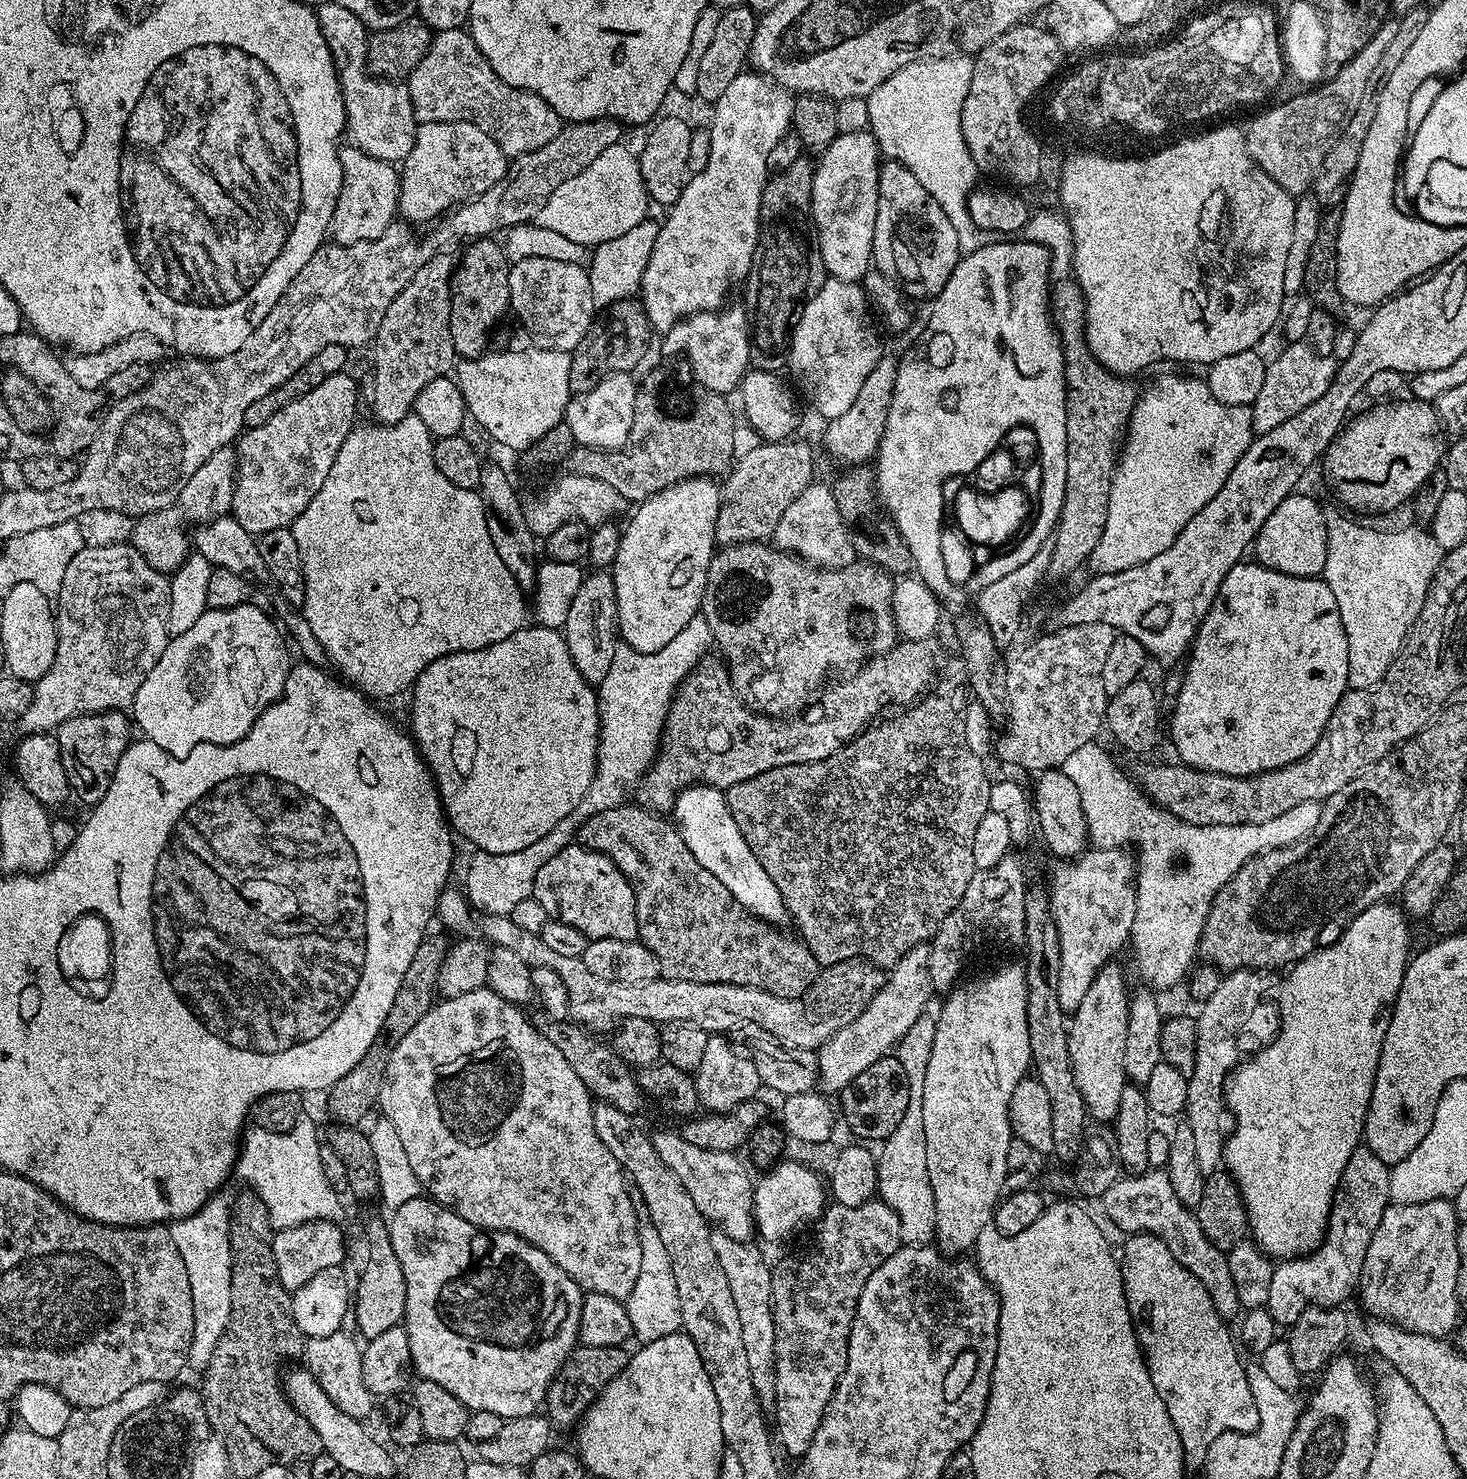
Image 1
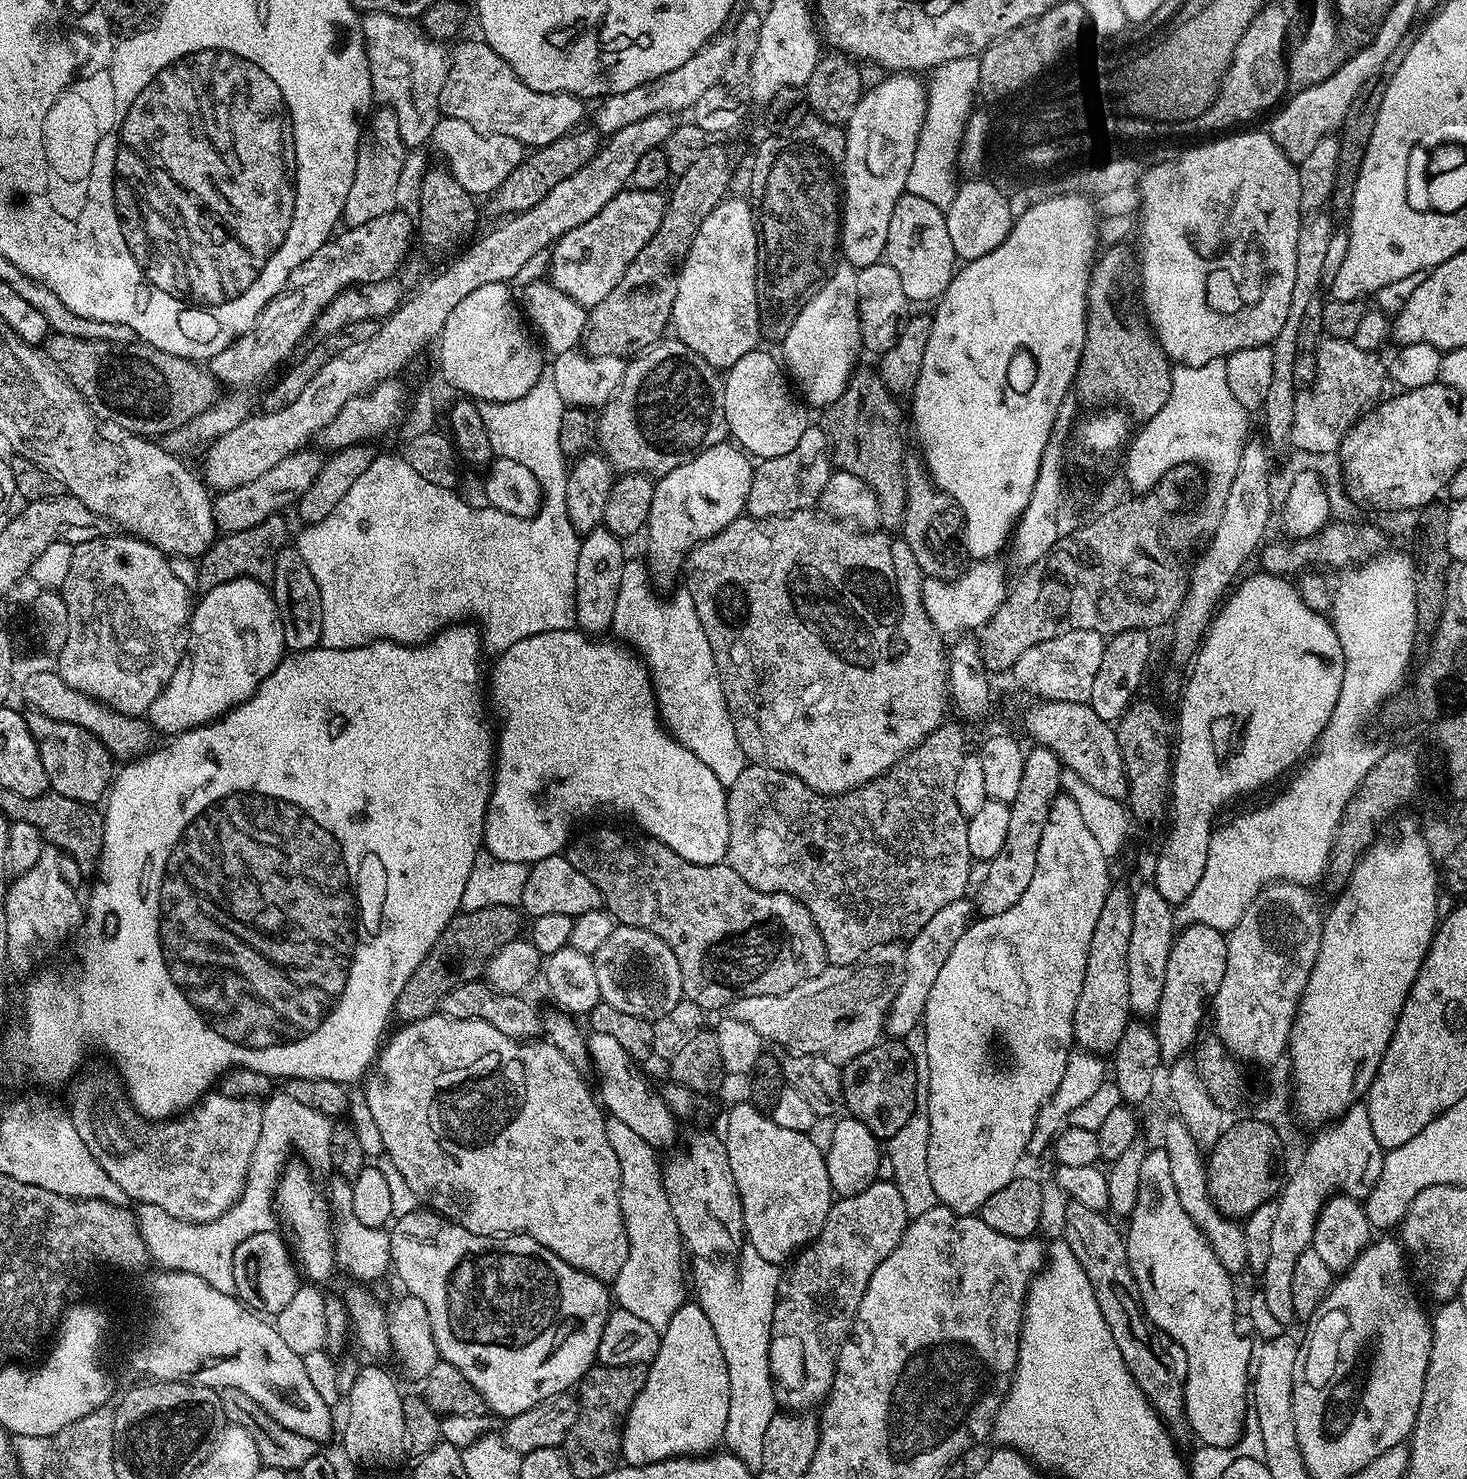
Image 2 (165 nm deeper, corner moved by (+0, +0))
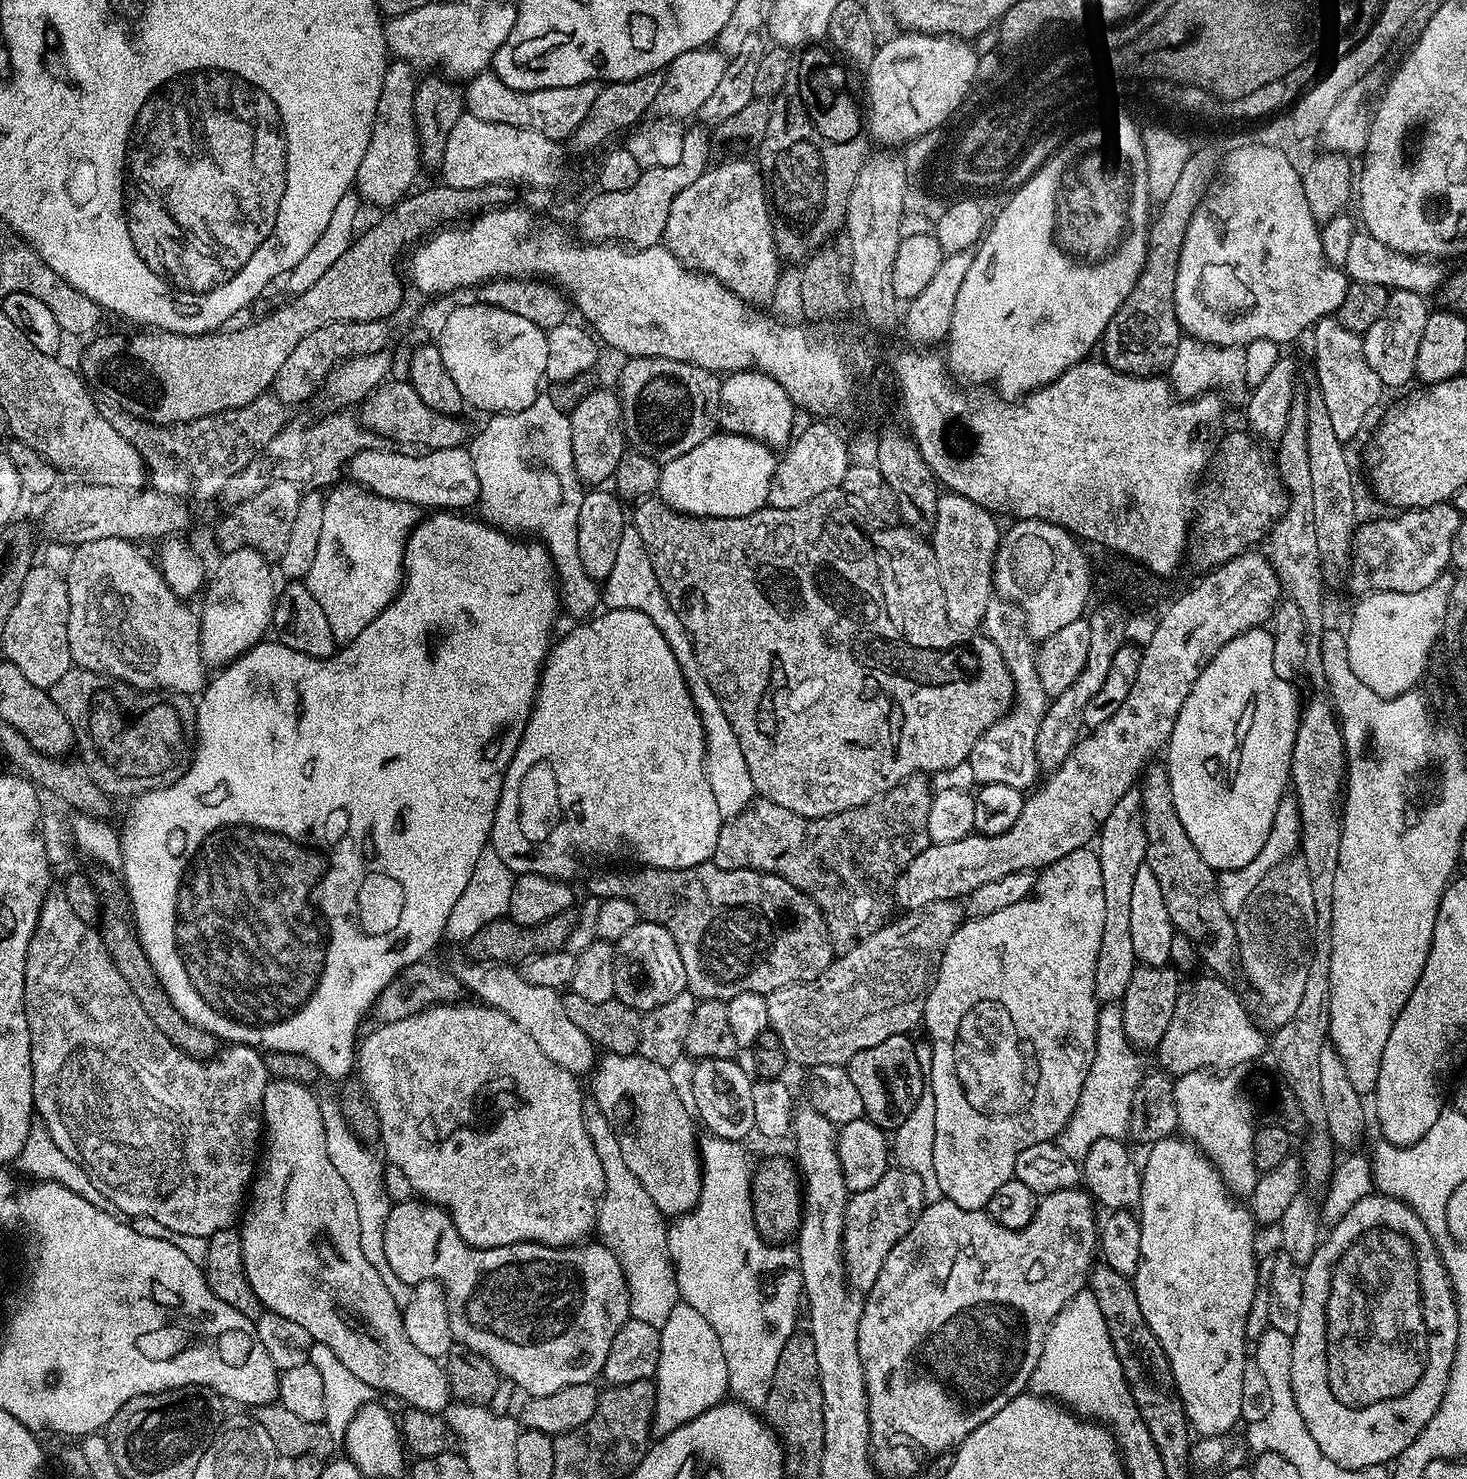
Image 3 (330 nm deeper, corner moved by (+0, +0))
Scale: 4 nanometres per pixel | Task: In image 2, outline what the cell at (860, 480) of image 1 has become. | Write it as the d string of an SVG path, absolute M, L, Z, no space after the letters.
M860 366L853 372L847 390L822 412L822 416L824 416L822 427L828 433L828 443L831 445L830 451L835 467L840 472L849 472L862 478L862 482L866 482L872 487L876 495L876 505L880 508L879 527L884 530L903 529L908 515L908 487L904 477L906 459L904 424L906 428L906 416L905 413L904 416L900 413L900 408L896 404L899 404L897 397L888 391L879 371L875 367L864 368L864 366Z

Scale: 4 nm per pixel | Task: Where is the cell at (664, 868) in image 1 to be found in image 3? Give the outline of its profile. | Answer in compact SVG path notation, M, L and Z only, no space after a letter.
M714 863L707 864L699 864L698 866L690 866L689 868L649 868L647 866L636 866L633 872L600 872L596 877L593 878L592 881L588 884L587 891L591 893L591 895L601 897L605 900L609 900L610 898L614 898L617 896L618 898L622 898L626 902L630 902L634 907L636 907L637 913L647 923L657 924L658 926L662 926L664 929L668 931L670 934L670 938L674 938L674 942L678 946L678 954L682 954L682 966L686 966L686 982L688 983L687 991L692 992L696 995L697 1001L702 1000L723 1000L727 1002L730 998L734 998L738 994L746 994L747 992L758 992L761 994L767 994L769 992L773 992L774 990L778 990L782 986L786 986L787 984L799 984L801 980L816 980L820 976L824 974L824 971L832 965L834 959L834 953L832 951L832 943L830 942L830 938L828 937L828 927L826 926L826 922L824 921L824 913L820 911L820 908L815 904L814 901L810 899L806 894L802 894L802 890L798 890L794 887L790 882L786 882L781 876L775 876L774 874L770 874L769 872L756 872L752 868L739 868L738 870L722 870Z

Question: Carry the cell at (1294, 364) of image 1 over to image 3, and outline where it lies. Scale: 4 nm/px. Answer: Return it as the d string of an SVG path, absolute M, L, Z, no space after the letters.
M1335 315L1317 320L1311 329L1312 344L1316 347L1316 378L1320 392L1325 398L1331 425L1339 437L1353 437L1362 432L1364 419L1380 400L1382 385L1378 374L1366 362L1364 341L1357 333L1346 330Z

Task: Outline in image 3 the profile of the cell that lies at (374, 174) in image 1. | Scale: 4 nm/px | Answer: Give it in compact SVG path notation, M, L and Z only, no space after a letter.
M393 59L382 78L382 94L378 94L378 110L370 134L370 146L362 154L362 166L354 185L361 201L377 204L387 210L413 191L416 171L421 171L420 148L416 145L414 122L414 94L418 83L417 73L411 64Z

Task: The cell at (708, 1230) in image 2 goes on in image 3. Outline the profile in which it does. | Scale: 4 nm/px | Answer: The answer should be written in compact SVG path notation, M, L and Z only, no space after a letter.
M608 1054L603 1060L600 1070L598 1068L591 1077L592 1096L596 1099L595 1107L618 1140L627 1169L638 1178L642 1189L650 1194L665 1218L679 1218L691 1212L700 1202L702 1157L698 1151L693 1113L686 1100L684 1105L672 1081L673 1073L639 1054Z

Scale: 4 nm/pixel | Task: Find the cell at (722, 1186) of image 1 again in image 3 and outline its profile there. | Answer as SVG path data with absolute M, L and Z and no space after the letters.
M476 962L473 965L473 968L462 972L462 979L465 989L471 995L473 992L476 995L473 997L479 1003L497 1008L514 1022L518 1022L518 1026L522 1026L522 1030L526 1030L526 1034L530 1034L530 1038L534 1038L534 1042L542 1046L546 1055L566 1071L573 1074L593 1071L598 1060L597 1049L592 1040L586 1038L586 1034L582 1034L582 1030L578 1030L574 1022L570 1022L566 1010L562 1010L561 993L557 989L526 982L526 978L522 978L519 971L508 962Z

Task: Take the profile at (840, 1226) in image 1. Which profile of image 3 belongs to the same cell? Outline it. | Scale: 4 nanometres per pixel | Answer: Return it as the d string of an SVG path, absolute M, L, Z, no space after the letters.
M889 1166L874 1186L849 1195L844 1211L844 1275L857 1293L867 1294L872 1289L886 1254L914 1226L925 1206L922 1178L903 1166Z

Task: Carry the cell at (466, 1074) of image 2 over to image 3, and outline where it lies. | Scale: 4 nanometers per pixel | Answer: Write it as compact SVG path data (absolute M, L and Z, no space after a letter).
M479 1002L468 1003L459 1006L441 1004L438 1008L427 1008L417 1016L402 1018L402 1022L380 1024L365 1040L363 1037L359 1041L358 1076L364 1083L377 1112L378 1122L381 1123L379 1143L384 1146L383 1155L387 1163L398 1166L398 1170L410 1178L410 1186L417 1197L427 1203L437 1204L451 1216L458 1234L475 1248L497 1248L507 1244L545 1244L548 1248L579 1245L595 1224L597 1227L598 1198L604 1194L605 1188L603 1164L588 1133L584 1096L576 1081L579 1079L555 1064L542 1050L542 1046L538 1046L538 1042L534 1042L534 1038L530 1038L530 1034L526 1034L526 1030L522 1030L522 1026L518 1026L518 1022L514 1022L507 1014Z

